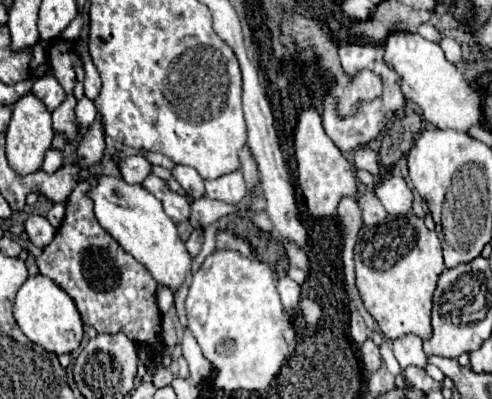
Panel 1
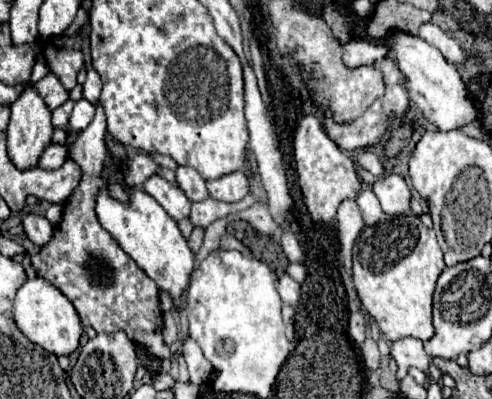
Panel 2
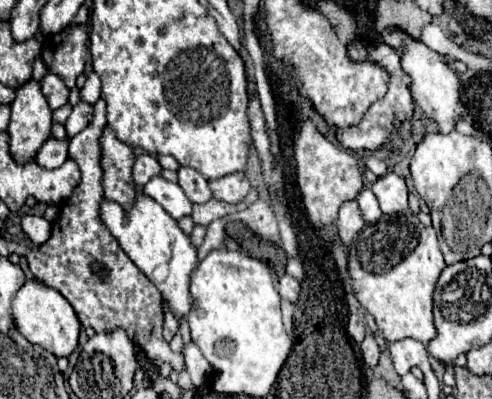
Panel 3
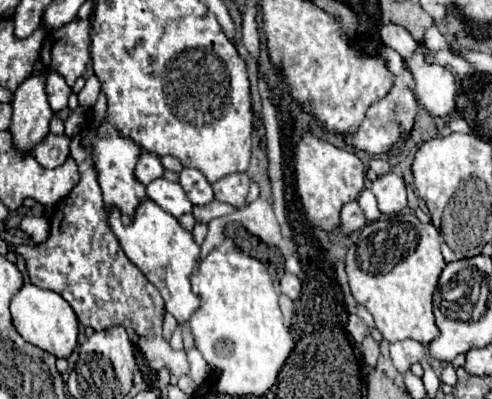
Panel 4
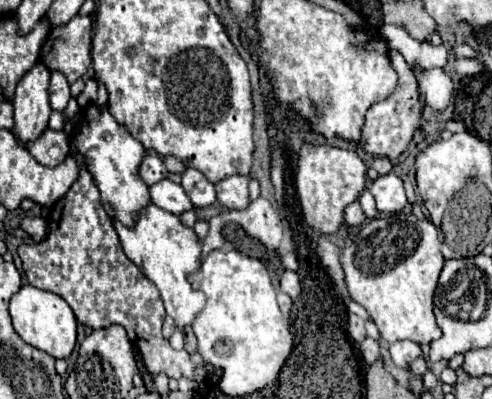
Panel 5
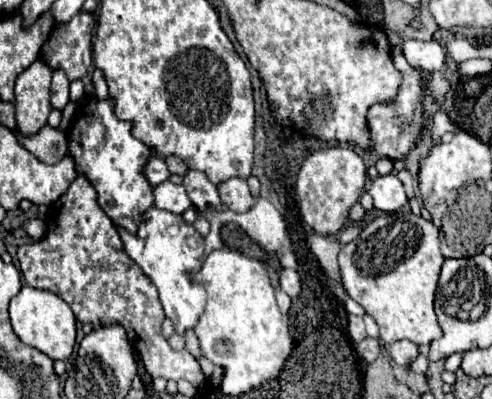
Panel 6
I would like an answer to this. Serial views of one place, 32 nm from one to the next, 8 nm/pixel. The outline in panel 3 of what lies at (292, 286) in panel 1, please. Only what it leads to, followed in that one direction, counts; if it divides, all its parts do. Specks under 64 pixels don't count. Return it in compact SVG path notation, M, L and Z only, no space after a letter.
M284 274L280 278L280 296L282 298L288 298L290 302L296 302L298 296L300 296L300 282L294 276Z

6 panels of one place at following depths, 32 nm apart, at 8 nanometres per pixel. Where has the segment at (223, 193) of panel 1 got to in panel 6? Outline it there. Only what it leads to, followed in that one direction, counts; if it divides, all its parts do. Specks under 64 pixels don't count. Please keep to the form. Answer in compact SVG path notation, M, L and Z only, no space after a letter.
M230 178L226 182L222 182L218 186L220 198L222 202L232 210L232 212L246 212L248 208L252 208L252 204L256 202L254 196L248 190L246 180L242 178Z

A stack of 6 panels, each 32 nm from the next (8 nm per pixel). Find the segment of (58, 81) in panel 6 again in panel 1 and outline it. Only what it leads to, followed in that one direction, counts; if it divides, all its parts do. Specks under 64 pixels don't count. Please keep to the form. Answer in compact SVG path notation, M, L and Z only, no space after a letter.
M44 76L36 80L32 86L32 92L46 104L50 112L66 100L66 92L64 88L60 88L60 82L54 76Z

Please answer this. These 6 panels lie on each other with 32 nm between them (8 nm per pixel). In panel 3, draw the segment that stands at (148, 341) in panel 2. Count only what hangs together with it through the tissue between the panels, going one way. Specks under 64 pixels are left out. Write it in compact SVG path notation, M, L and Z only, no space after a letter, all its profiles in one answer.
M100 98L94 104L94 118L92 122L70 140L70 158L76 160L76 164L80 166L82 172L82 180L80 184L74 188L72 196L66 198L60 206L58 206L58 218L52 220L52 234L48 238L48 242L40 244L38 250L30 250L28 246L20 246L20 254L28 260L30 272L34 276L34 280L42 282L44 286L50 286L54 290L58 290L74 308L76 316L80 318L80 322L84 326L92 326L96 332L110 332L114 328L124 328L128 338L138 344L148 360L160 368L164 362L168 362L172 366L172 370L182 372L186 368L184 362L184 354L182 352L172 352L170 344L162 338L162 320L164 320L164 300L160 296L160 290L138 270L138 266L124 254L124 250L120 248L118 240L108 232L108 228L102 222L100 216L100 200L104 196L102 192L102 170L100 170L100 148L98 148L98 136L102 134L102 128L106 126L106 108L104 108L104 100Z

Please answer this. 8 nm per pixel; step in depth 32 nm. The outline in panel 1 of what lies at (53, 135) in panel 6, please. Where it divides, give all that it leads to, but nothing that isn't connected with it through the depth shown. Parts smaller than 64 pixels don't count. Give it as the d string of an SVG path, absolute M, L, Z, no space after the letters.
M50 148L50 150L44 154L42 170L44 170L44 172L56 172L60 166L62 166L62 150Z

